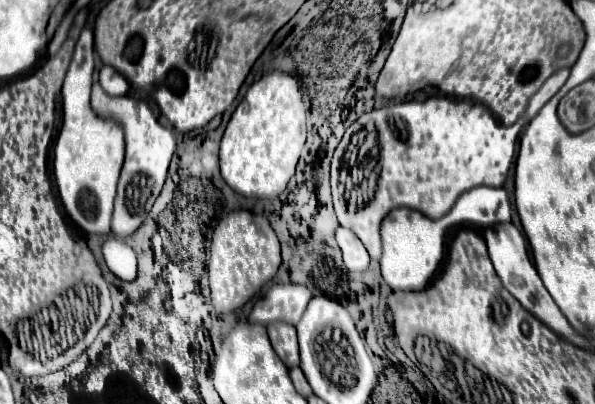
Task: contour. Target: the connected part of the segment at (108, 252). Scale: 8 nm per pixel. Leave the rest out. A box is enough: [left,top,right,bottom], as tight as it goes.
[102,236,136,282]

